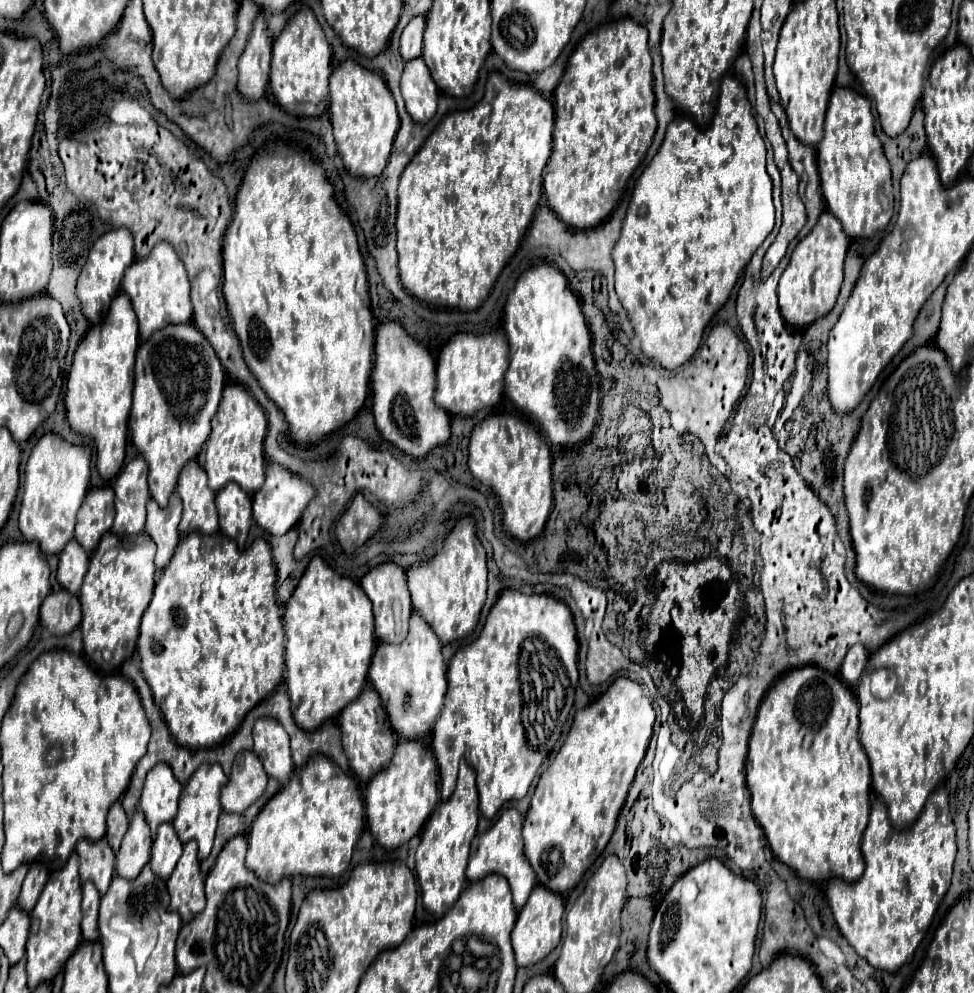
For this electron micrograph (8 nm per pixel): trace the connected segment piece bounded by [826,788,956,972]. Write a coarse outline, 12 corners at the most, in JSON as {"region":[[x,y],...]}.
{"region":[[944,788],[896,830],[882,800],[858,882],[828,882],[842,936],[870,966],[914,956],[952,880]]}

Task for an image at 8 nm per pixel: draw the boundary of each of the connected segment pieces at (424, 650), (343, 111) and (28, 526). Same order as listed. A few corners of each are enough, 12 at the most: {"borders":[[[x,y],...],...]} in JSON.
{"borders":[[[416,612],[376,646],[370,678],[402,740],[444,704],[442,642]],[[378,74],[330,76],[336,148],[350,176],[378,176],[400,126]],[[46,434],[34,446],[20,532],[42,554],[74,538],[90,450]]]}

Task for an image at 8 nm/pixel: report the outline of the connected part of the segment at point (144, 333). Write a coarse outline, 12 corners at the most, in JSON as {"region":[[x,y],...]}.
{"region":[[168,242],[122,280],[140,340],[192,320],[190,282]]}

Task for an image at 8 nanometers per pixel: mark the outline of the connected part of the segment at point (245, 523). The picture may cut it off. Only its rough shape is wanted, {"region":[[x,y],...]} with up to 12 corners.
{"region":[[238,484],[216,494],[220,532],[244,548],[252,498]]}

